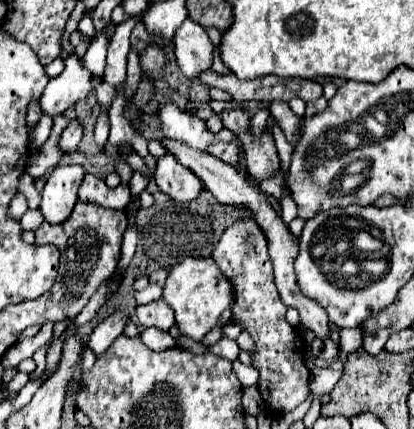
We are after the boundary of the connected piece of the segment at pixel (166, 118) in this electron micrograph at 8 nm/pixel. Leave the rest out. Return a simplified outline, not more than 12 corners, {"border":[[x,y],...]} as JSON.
{"border":[[175,104],[159,110],[167,138],[207,152],[213,142],[230,142],[233,132],[211,132],[205,120]]}

